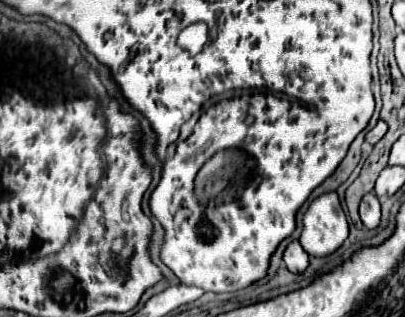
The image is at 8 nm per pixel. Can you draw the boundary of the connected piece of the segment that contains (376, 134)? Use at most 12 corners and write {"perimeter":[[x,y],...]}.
{"perimeter":[[383,119],[367,133],[369,143],[375,145],[383,139],[389,125]]}

